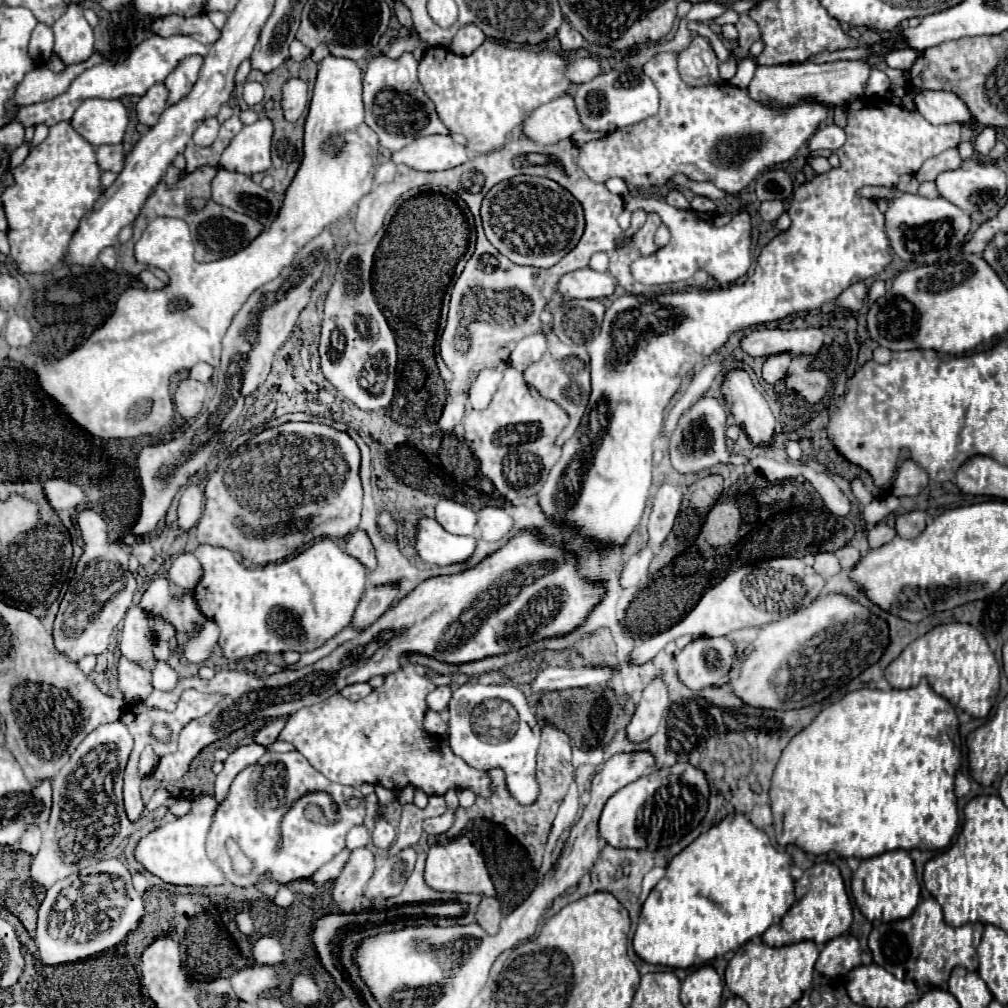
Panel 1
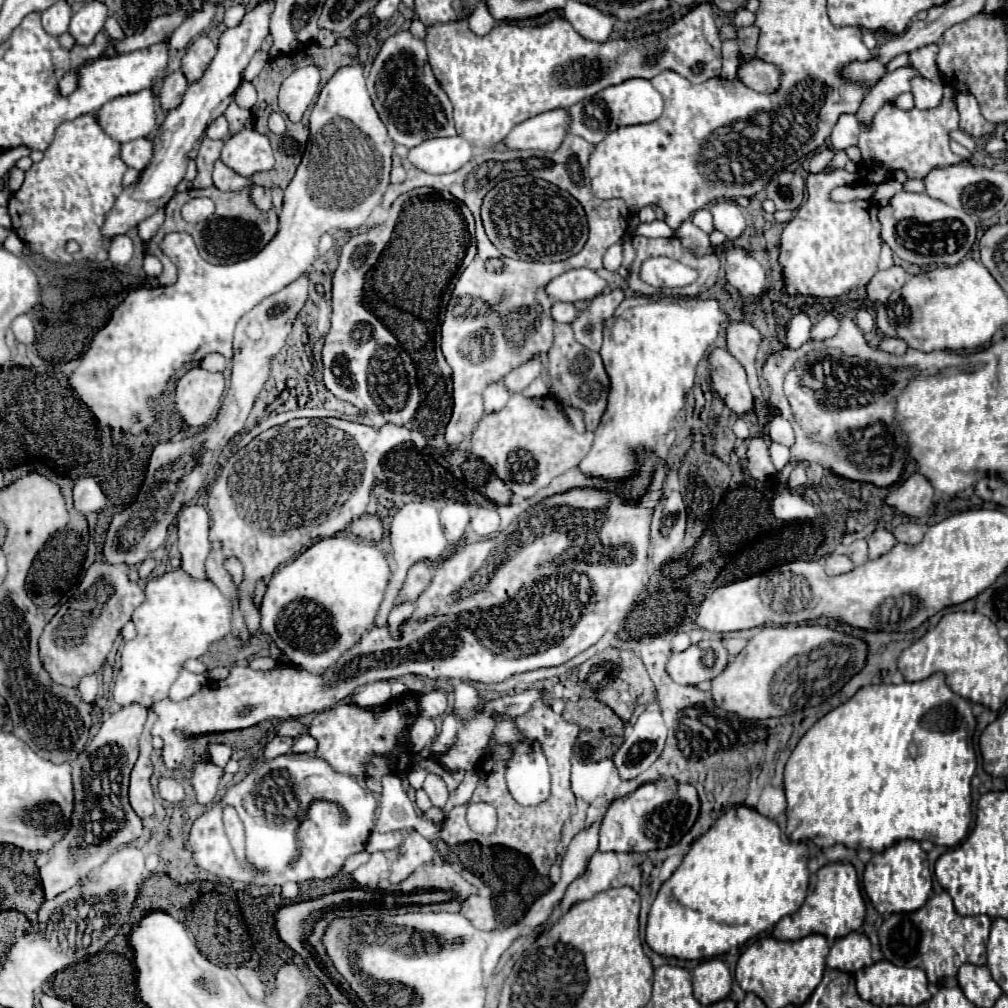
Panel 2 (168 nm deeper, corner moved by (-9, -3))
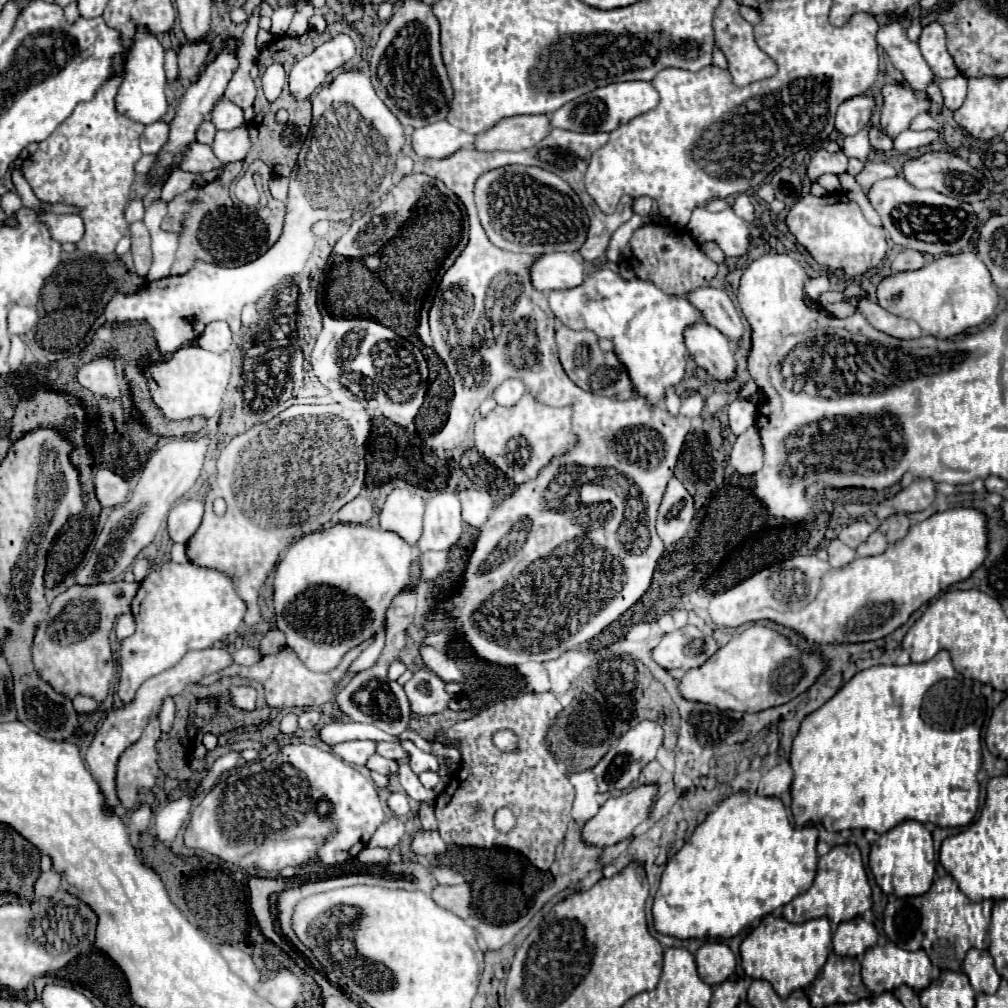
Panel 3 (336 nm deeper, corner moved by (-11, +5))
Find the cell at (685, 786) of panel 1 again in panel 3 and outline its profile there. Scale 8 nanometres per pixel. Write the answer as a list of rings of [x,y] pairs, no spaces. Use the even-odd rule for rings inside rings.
[[[646,784],[646,786],[638,786],[638,788],[632,788],[620,796],[612,796],[604,802],[604,806],[600,808],[600,812],[586,822],[584,826],[584,840],[592,846],[614,846],[616,842],[622,842],[626,838],[632,836],[632,830],[646,822],[650,812],[652,812],[652,804],[654,804],[654,798],[658,794],[658,786],[656,784]]]

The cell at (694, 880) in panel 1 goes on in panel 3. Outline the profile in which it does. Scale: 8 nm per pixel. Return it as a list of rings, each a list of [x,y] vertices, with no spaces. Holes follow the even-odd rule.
[[[750,792],[728,796],[694,830],[682,850],[668,860],[652,906],[656,932],[680,940],[722,940],[740,934],[756,920],[772,914],[776,908],[788,904],[792,898],[812,886],[818,864],[816,842],[818,830],[814,826],[792,828],[778,798],[762,798]]]

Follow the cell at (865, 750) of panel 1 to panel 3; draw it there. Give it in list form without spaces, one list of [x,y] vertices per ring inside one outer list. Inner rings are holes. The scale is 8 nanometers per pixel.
[[[946,650],[938,652],[932,660],[922,664],[906,664],[906,666],[872,666],[868,670],[862,670],[856,674],[850,682],[846,682],[834,698],[830,698],[820,710],[812,712],[808,718],[804,718],[800,732],[794,738],[790,764],[794,770],[792,780],[792,816],[796,826],[820,822],[830,832],[842,832],[842,830],[872,830],[876,834],[884,834],[884,830],[892,830],[896,822],[906,822],[908,818],[916,822],[930,822],[934,826],[942,828],[962,828],[968,826],[978,810],[978,798],[980,798],[980,786],[976,786],[976,772],[982,764],[982,746],[980,746],[980,728],[976,726],[978,714],[984,714],[984,698],[980,694],[980,684],[974,680],[964,678],[958,674],[950,662],[950,654]]]

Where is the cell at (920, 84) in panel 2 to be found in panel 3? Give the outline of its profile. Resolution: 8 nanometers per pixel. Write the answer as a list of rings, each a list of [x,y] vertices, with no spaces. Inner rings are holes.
[[[892,22],[878,30],[876,42],[888,52],[892,64],[904,74],[904,80],[914,90],[926,90],[934,82],[934,74],[922,58],[918,44],[906,38],[900,22]]]

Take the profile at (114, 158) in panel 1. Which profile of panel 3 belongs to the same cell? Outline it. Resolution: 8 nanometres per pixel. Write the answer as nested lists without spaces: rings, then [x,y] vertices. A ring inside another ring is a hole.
[[[154,122],[154,124],[148,124],[142,138],[140,138],[140,148],[142,148],[142,154],[158,154],[160,148],[164,146],[168,138],[168,124],[166,122]]]

